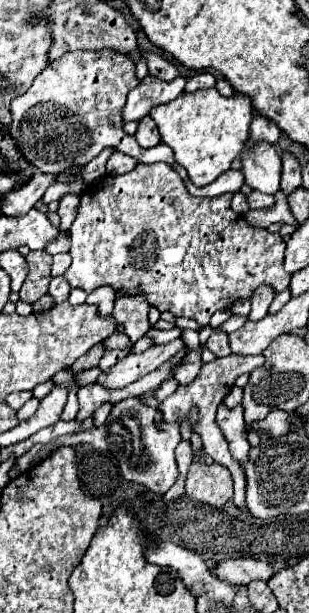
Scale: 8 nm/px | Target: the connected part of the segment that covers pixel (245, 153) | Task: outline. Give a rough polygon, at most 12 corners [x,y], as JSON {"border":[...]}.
{"border":[[247,142],[239,154],[245,184],[275,194],[281,158],[273,144]]}

